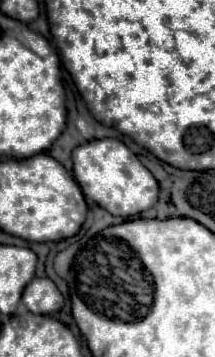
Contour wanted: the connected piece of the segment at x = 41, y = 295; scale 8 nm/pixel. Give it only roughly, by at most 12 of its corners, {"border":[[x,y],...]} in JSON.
{"border":[[34,278],[22,302],[34,314],[52,314],[64,298],[50,278]]}

